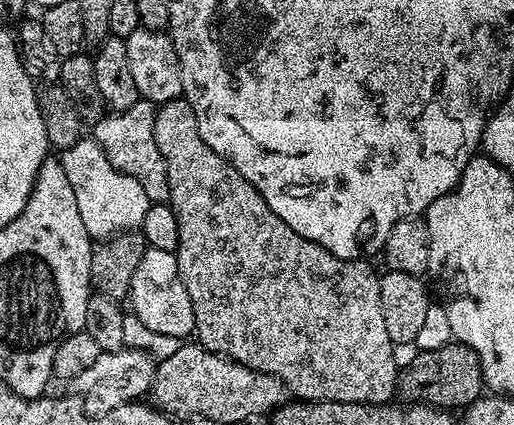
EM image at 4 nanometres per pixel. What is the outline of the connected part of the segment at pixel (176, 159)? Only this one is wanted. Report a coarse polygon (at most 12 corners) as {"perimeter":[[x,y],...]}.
{"perimeter":[[199,136],[155,144],[195,338],[306,402],[392,403],[378,271]]}

